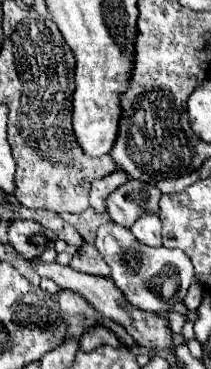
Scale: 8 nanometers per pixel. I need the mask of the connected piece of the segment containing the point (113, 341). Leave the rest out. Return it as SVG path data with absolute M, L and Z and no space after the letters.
M96 326L96 330L84 334L84 338L80 338L80 348L84 352L90 352L102 344L108 344L108 346L114 346L118 348L120 346L120 340L116 338L116 334L104 326Z

